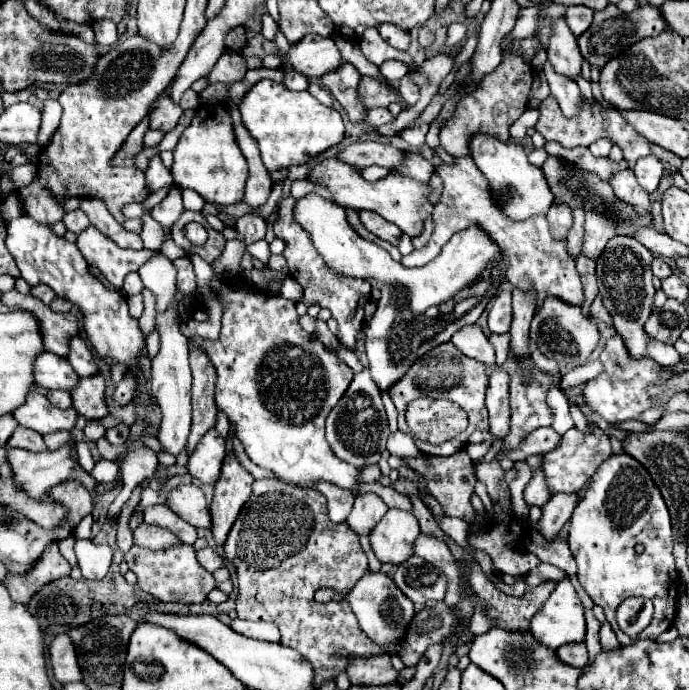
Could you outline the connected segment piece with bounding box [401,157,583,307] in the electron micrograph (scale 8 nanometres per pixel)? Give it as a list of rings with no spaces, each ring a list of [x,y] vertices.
[[[461,157],[453,159],[453,163],[441,161],[441,165],[435,167],[435,173],[443,179],[443,195],[441,201],[433,209],[433,219],[435,219],[435,231],[429,239],[429,243],[423,249],[415,249],[411,255],[403,257],[401,263],[405,267],[421,267],[427,265],[431,259],[435,259],[441,253],[441,247],[451,239],[453,233],[477,225],[481,227],[493,243],[499,245],[503,259],[505,259],[505,277],[515,285],[515,287],[535,287],[537,289],[537,307],[541,305],[541,299],[553,295],[559,297],[567,303],[581,305],[583,301],[583,287],[575,269],[575,261],[567,255],[565,241],[555,241],[549,233],[549,225],[545,215],[531,217],[525,223],[513,223],[507,219],[497,205],[493,205],[489,187],[485,177],[479,173],[471,157]]]

